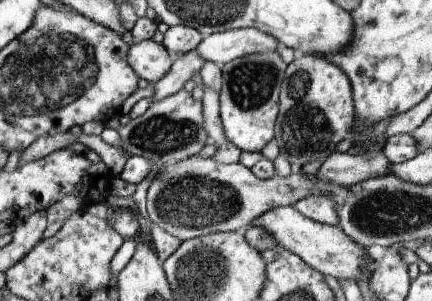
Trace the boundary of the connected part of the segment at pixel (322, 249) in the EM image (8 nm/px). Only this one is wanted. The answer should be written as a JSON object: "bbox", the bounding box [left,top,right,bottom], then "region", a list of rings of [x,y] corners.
{"bbox":[250,206,367,280],"region":[[[280,206],[268,210],[250,226],[265,229],[278,244],[297,255],[304,263],[313,267],[322,275],[332,275],[338,280],[358,280],[365,269],[367,253],[340,225],[328,225],[304,217],[294,206]]]}

